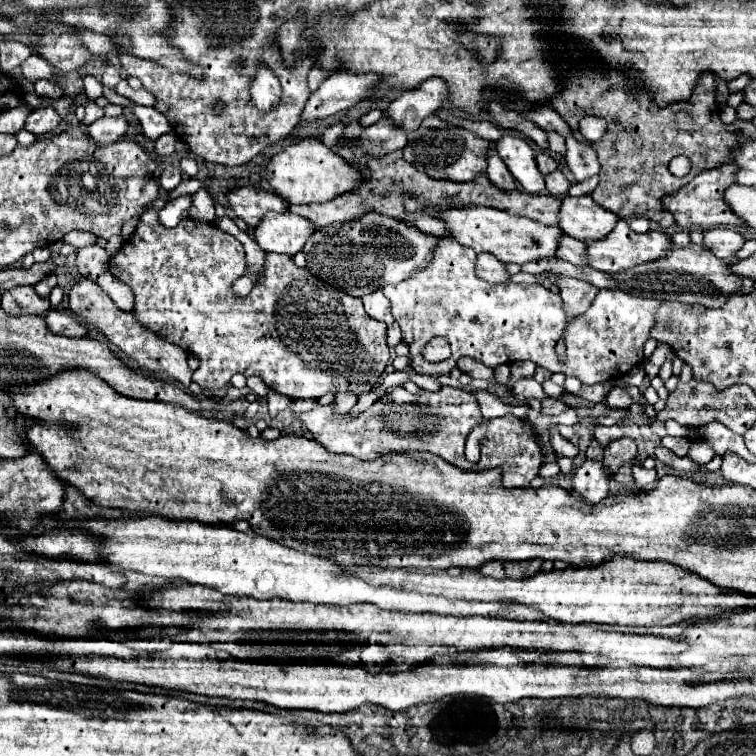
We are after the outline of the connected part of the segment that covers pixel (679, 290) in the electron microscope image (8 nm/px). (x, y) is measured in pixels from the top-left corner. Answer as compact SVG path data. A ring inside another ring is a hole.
M670 245L670 253L666 257L614 273L614 279L618 281L618 289L624 293L658 301L680 301L690 305L698 303L712 309L722 307L726 303L726 297L730 297L730 293L736 293L736 289L750 291L752 285L750 279L734 277L734 273L730 273L728 263L718 261L718 257L714 257L700 245L686 245L686 247Z

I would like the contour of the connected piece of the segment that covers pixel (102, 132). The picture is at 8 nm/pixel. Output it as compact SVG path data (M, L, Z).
M102 117L98 121L94 121L88 131L90 131L90 137L100 143L100 145L110 145L110 143L116 143L128 129L128 121L124 117Z

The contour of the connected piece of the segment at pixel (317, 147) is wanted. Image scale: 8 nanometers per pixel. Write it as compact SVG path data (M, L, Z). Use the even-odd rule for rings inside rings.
M318 139L298 141L294 145L286 147L282 153L274 155L272 161L268 163L268 183L282 199L296 203L296 205L330 201L334 197L354 191L362 181L364 181L364 177L356 167L352 167L346 159L332 153Z

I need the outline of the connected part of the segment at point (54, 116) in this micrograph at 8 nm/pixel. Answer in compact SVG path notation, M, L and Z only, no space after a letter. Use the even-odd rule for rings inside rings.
M46 107L46 109L36 109L28 115L26 119L26 131L34 133L34 135L46 135L46 133L52 133L58 123L60 123L60 115L52 109L52 107Z

